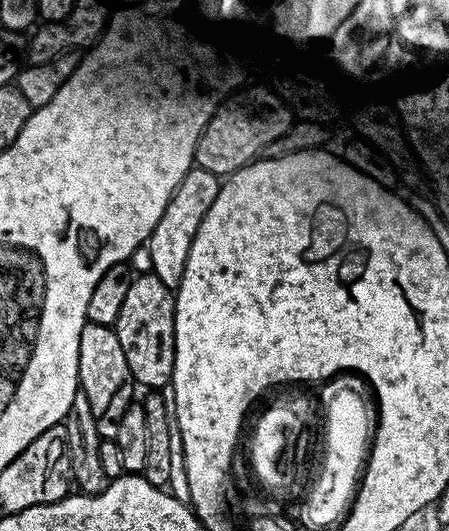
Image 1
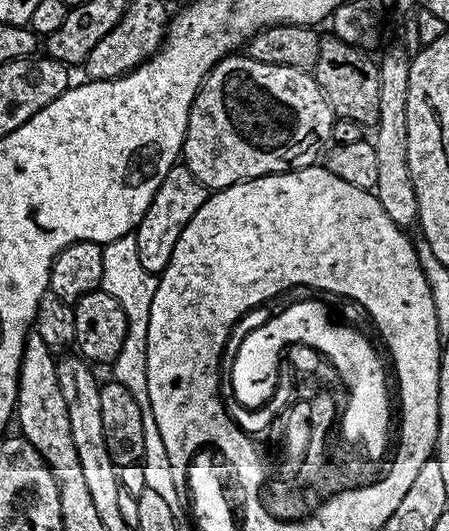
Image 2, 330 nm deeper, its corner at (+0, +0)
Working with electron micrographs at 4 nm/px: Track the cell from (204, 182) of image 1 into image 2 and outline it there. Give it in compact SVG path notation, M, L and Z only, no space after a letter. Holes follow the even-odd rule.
M177 162L162 178L162 186L154 194L150 206L142 214L142 222L136 227L136 249L138 250L138 262L142 262L142 270L159 274L166 270L170 262L170 254L174 254L174 242L178 242L178 234L186 230L186 222L198 214L202 202L210 195L209 189L204 187L194 174L182 162Z

